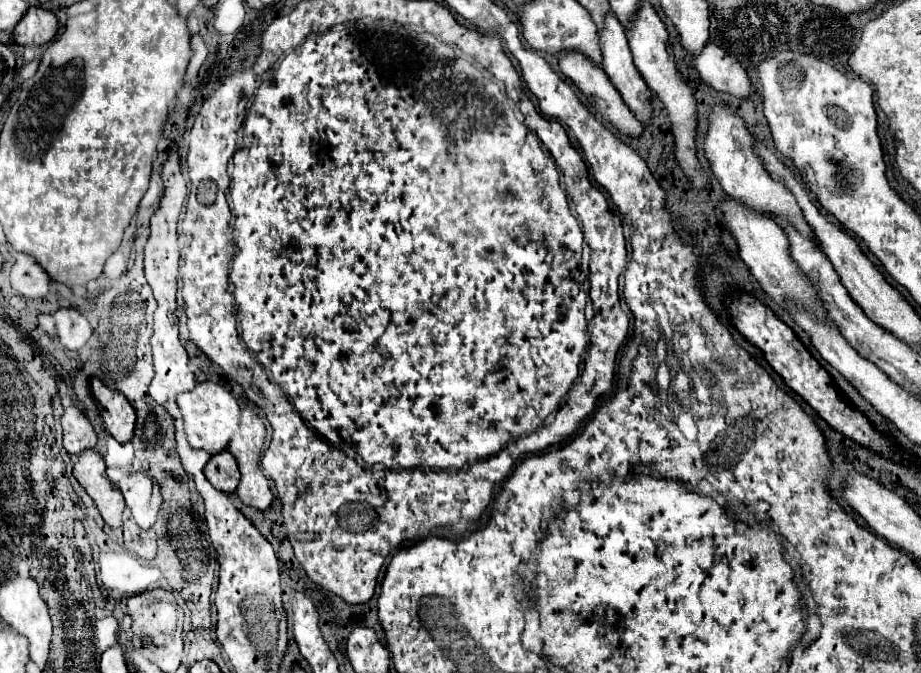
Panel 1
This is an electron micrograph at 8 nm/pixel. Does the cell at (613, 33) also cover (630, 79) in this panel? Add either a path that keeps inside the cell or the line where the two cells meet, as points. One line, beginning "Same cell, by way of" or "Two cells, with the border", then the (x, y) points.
Same cell, by way of (616, 58)

